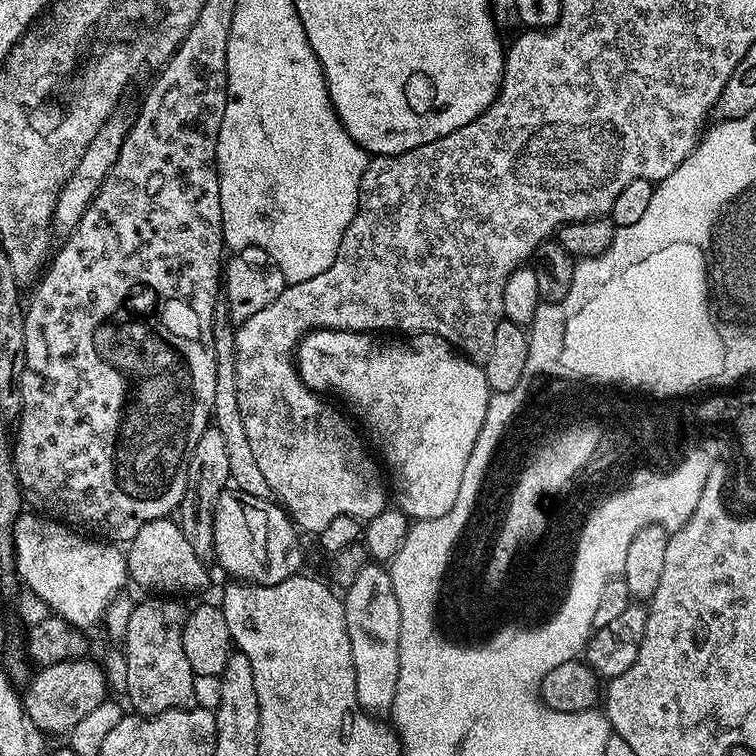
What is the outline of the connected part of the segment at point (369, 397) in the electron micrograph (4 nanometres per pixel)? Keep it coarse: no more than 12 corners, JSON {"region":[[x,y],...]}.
{"region":[[317,328],[300,381],[341,396],[395,507],[442,518],[486,422],[483,367],[434,334]]}

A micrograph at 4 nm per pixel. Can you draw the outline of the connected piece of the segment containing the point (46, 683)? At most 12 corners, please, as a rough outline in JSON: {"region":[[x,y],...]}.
{"region":[[92,658],[41,668],[22,692],[49,737],[71,733],[104,703]]}

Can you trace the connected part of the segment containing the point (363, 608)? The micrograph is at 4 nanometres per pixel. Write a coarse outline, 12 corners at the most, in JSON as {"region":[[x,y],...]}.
{"region":[[368,562],[342,596],[354,690],[391,709],[400,615],[392,573]]}

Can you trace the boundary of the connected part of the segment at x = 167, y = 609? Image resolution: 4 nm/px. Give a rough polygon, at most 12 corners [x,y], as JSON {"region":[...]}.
{"region":[[176,598],[133,607],[122,641],[131,711],[194,704],[182,650],[189,609]]}

